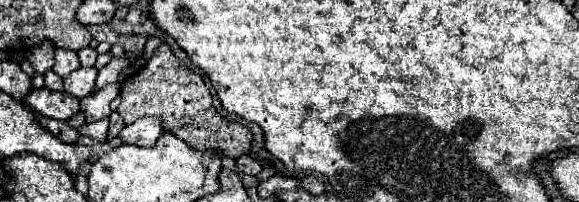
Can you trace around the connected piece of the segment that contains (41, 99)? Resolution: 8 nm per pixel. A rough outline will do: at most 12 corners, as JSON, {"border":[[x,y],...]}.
{"border":[[32,88],[24,104],[42,116],[68,120],[80,100],[48,88]]}

